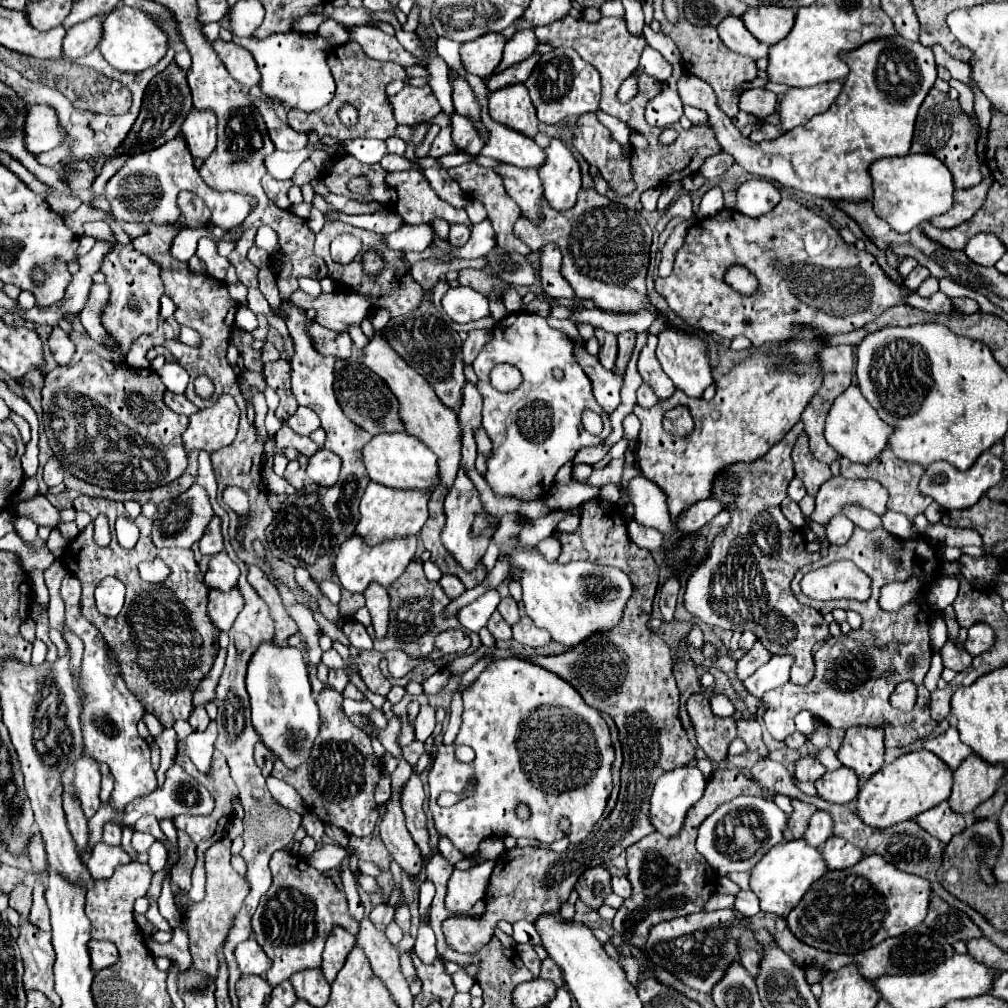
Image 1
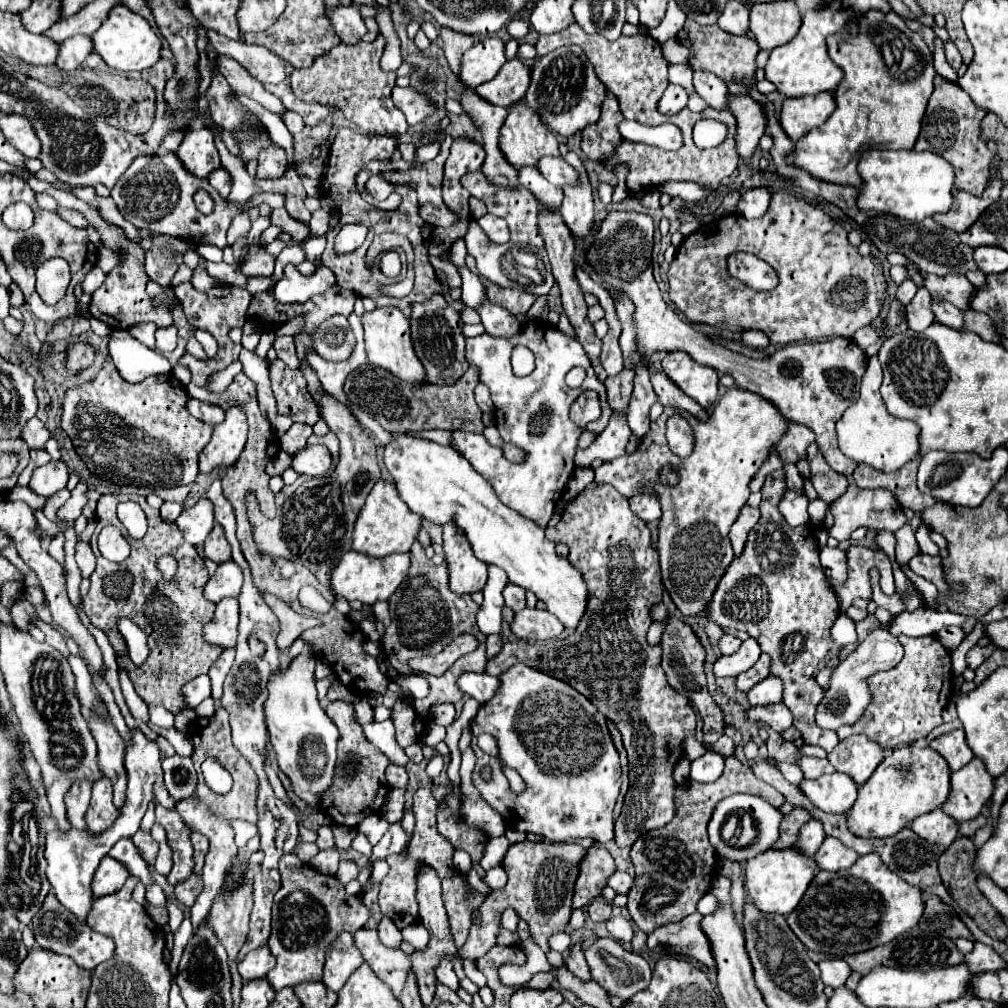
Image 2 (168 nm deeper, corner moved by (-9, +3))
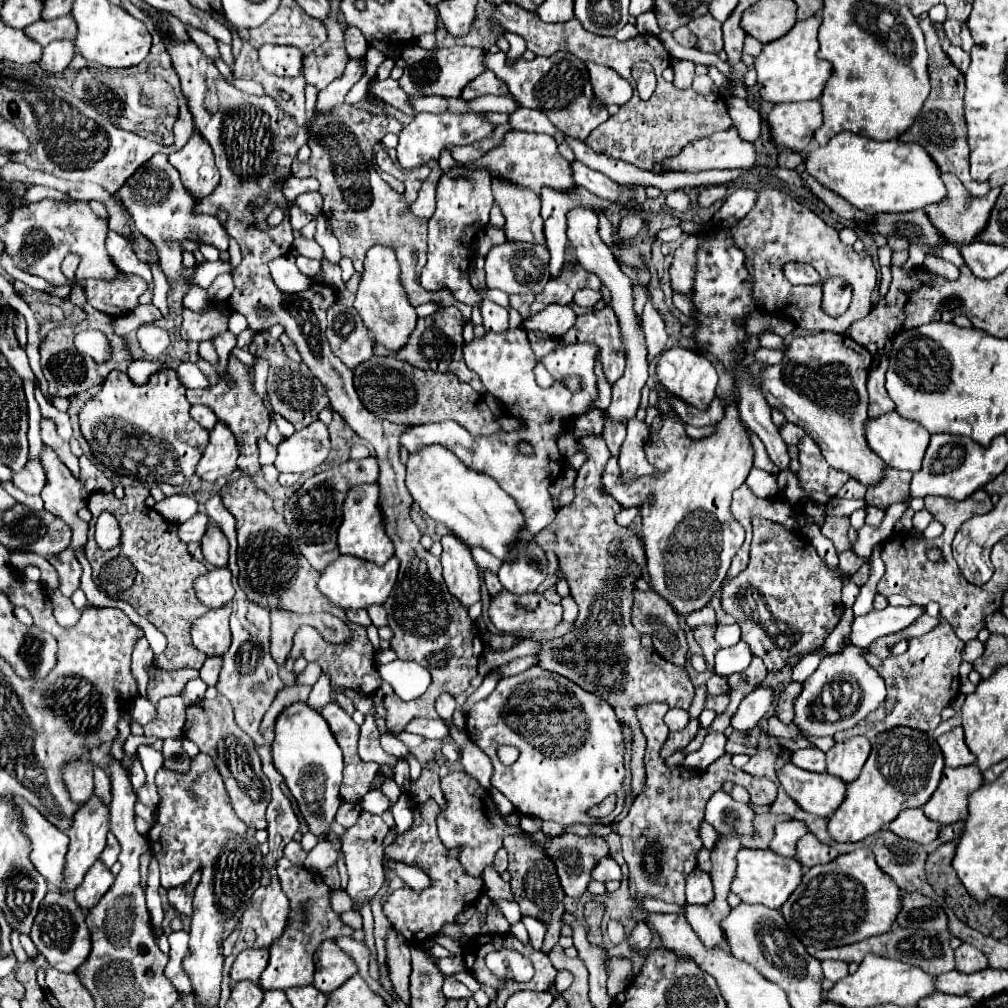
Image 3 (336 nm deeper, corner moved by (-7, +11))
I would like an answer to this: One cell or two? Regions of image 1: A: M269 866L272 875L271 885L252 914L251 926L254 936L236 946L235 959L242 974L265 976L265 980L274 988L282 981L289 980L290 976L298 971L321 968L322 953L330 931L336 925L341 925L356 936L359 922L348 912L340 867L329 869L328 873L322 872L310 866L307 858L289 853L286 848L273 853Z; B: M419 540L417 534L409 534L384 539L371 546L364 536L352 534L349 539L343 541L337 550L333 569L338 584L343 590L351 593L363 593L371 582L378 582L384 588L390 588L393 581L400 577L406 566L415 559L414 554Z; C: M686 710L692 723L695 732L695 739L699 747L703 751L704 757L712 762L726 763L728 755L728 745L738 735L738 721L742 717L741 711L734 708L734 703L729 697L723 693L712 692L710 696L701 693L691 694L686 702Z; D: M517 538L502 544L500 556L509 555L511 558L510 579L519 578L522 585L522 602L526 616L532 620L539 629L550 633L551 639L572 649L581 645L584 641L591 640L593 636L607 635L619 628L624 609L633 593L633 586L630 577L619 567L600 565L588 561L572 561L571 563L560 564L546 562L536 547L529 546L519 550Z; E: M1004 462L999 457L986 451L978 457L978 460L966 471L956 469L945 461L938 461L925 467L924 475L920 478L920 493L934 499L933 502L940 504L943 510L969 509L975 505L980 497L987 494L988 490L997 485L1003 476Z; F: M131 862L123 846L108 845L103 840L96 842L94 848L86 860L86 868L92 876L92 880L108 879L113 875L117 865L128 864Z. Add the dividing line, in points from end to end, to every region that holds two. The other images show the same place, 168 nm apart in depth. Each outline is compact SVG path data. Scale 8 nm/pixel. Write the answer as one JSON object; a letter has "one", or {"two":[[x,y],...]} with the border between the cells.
{"A":{"two":[[254,936],[259,946],[270,959],[270,965],[264,973],[265,975]]},"B":"one","C":{"two":[[707,696],[709,707],[716,715],[723,717],[735,712]]},"D":"one","E":"one","F":"one"}

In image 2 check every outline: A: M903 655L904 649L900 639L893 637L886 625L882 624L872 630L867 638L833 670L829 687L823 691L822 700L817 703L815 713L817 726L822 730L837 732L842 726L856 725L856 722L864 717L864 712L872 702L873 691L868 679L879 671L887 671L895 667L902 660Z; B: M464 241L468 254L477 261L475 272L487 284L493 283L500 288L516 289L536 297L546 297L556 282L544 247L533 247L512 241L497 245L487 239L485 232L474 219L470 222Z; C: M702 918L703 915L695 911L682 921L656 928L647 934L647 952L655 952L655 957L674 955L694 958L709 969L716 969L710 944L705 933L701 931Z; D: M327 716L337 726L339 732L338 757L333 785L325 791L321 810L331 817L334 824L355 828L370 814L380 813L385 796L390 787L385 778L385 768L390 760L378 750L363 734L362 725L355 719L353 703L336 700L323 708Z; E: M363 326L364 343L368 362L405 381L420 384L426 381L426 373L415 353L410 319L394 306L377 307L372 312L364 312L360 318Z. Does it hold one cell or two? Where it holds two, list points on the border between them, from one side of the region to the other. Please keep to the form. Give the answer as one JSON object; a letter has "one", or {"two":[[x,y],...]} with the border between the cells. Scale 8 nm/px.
{"A":"one","B":"one","C":"one","D":"one","E":"one"}

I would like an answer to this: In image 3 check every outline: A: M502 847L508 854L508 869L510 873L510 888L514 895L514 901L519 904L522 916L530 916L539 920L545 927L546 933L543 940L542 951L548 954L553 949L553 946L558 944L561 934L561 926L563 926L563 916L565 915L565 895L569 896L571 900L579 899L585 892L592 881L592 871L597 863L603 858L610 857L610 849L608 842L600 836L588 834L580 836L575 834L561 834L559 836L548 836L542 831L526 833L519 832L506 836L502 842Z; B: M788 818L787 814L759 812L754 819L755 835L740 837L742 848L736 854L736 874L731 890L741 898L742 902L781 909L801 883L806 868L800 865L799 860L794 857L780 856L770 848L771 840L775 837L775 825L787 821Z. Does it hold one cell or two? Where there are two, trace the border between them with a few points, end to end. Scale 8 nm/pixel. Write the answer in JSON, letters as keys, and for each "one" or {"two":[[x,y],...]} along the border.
{"A":{"two":[[552,839],[543,847],[555,866],[560,885],[566,894]]},"B":{"two":[[742,847],[756,848],[769,848]]}}

